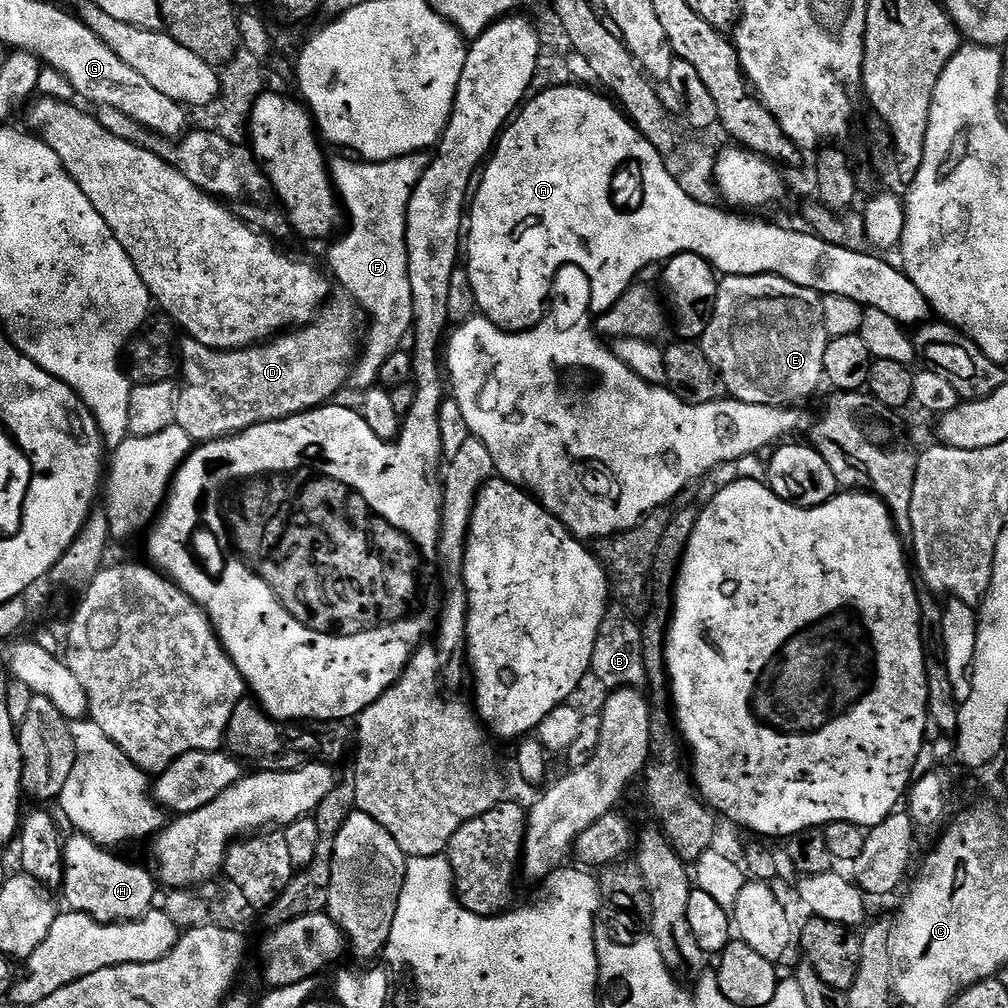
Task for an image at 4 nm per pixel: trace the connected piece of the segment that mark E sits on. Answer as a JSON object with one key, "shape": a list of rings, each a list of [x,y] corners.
{"shape":[[[726,276],[716,289],[716,303],[698,343],[708,361],[720,371],[727,395],[747,404],[782,408],[796,406],[825,383],[824,359],[829,342],[824,317],[824,297],[806,286],[794,286],[777,276]]]}

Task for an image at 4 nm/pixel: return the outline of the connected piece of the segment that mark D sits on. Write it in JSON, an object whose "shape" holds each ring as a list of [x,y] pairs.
{"shape":[[[344,294],[341,297],[341,300],[329,299],[328,303],[320,309],[319,316],[311,324],[305,324],[295,330],[285,331],[259,346],[235,348],[232,352],[223,352],[217,348],[202,346],[198,341],[191,338],[181,339],[178,344],[178,372],[181,377],[184,375],[184,385],[179,385],[176,397],[175,423],[177,426],[182,430],[186,430],[186,434],[190,434],[193,442],[207,442],[220,440],[224,436],[235,436],[237,432],[246,430],[255,424],[265,424],[271,420],[285,420],[287,416],[296,416],[299,412],[310,412],[313,408],[327,405],[330,400],[330,397],[328,397],[328,364],[332,364],[336,360],[337,374],[344,377],[344,380],[349,379],[360,350],[360,328],[358,327],[358,314],[360,315],[360,312],[358,306],[350,296]]]}

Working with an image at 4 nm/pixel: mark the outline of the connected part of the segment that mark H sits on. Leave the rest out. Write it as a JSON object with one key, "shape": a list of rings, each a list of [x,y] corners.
{"shape":[[[72,834],[72,837],[63,841],[64,845],[64,883],[62,893],[69,909],[73,912],[82,912],[87,916],[93,916],[104,924],[115,924],[122,920],[139,920],[153,907],[152,899],[156,896],[158,881],[151,871],[148,872],[140,864],[131,864],[120,856],[115,856],[115,851],[107,847],[95,844],[88,836]]]}

